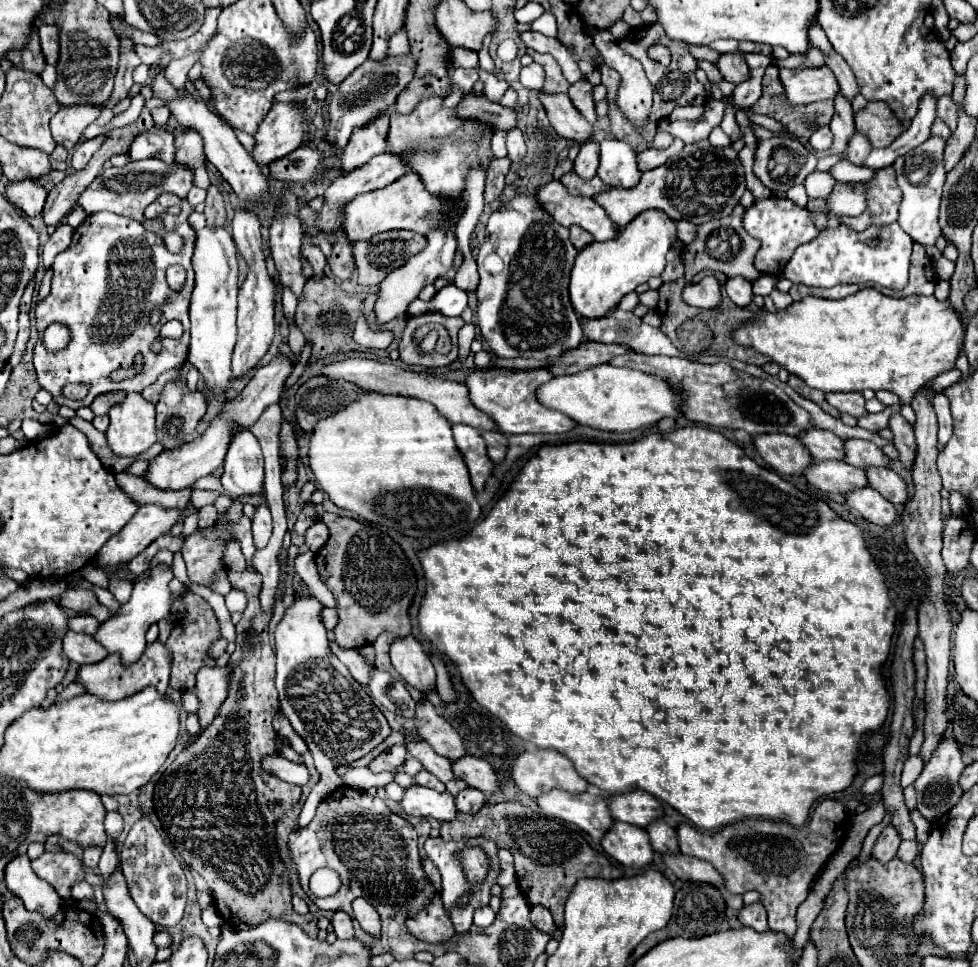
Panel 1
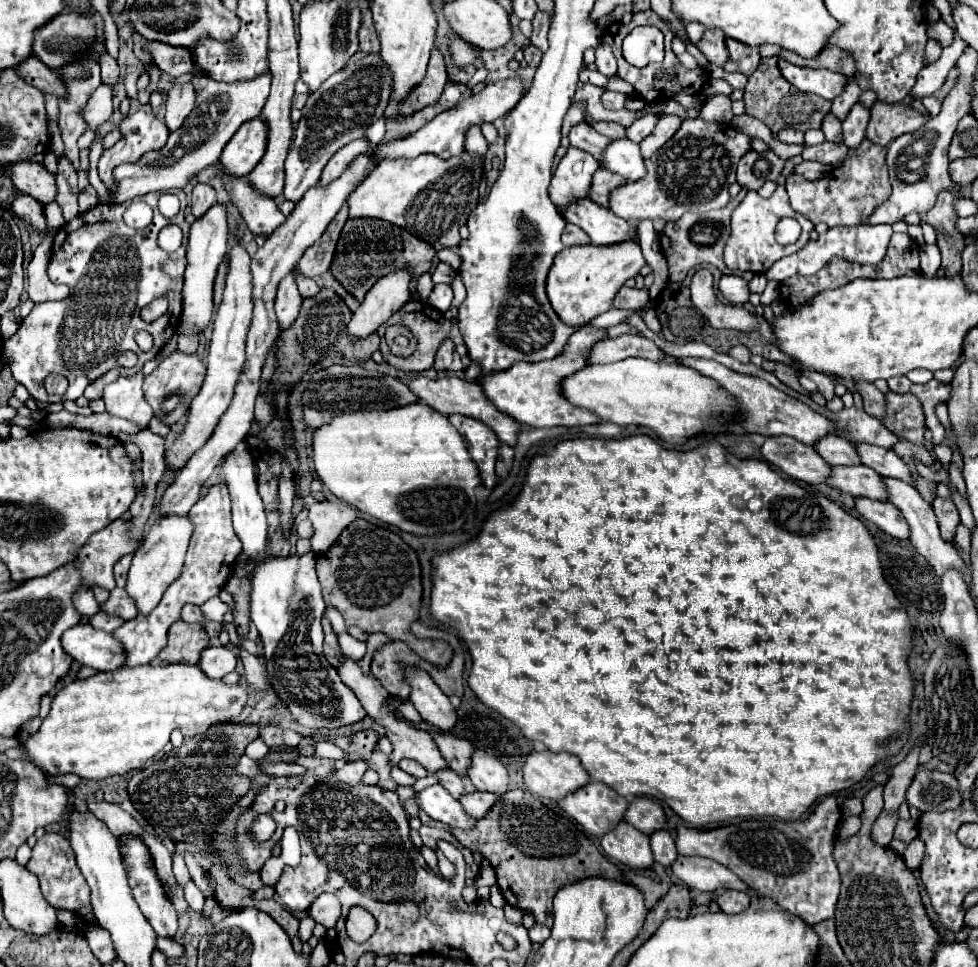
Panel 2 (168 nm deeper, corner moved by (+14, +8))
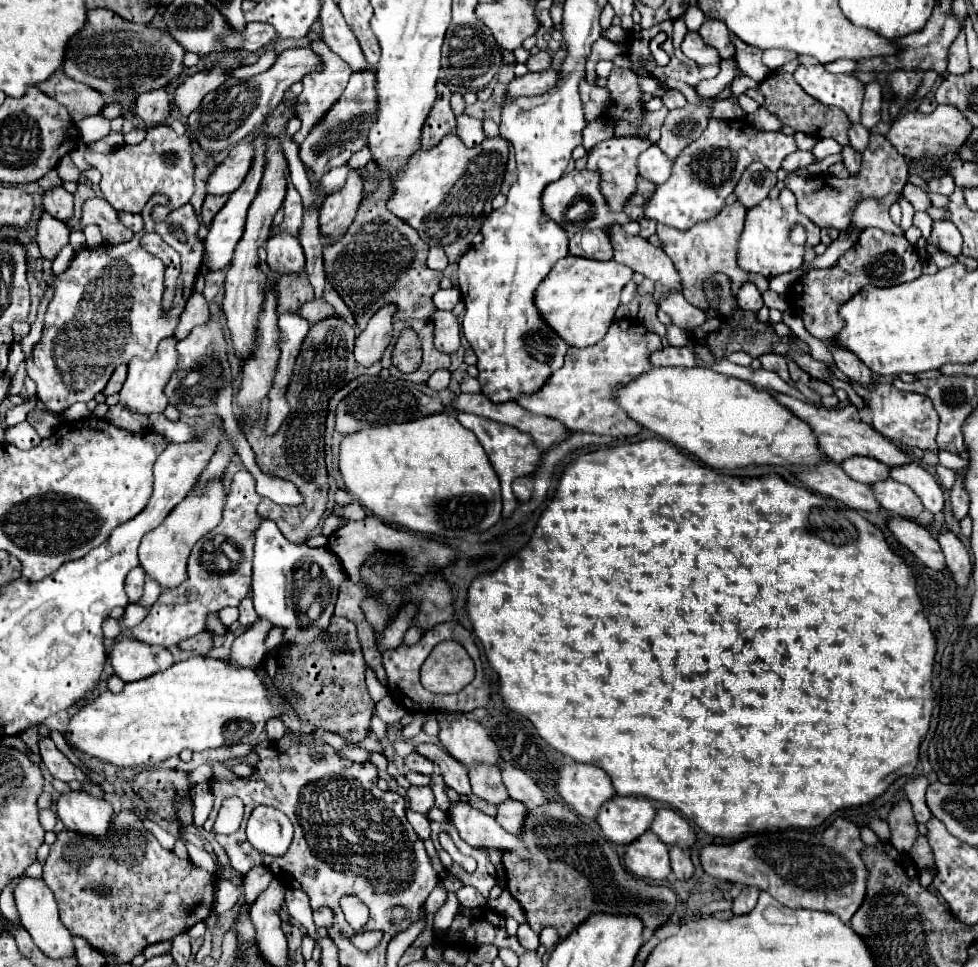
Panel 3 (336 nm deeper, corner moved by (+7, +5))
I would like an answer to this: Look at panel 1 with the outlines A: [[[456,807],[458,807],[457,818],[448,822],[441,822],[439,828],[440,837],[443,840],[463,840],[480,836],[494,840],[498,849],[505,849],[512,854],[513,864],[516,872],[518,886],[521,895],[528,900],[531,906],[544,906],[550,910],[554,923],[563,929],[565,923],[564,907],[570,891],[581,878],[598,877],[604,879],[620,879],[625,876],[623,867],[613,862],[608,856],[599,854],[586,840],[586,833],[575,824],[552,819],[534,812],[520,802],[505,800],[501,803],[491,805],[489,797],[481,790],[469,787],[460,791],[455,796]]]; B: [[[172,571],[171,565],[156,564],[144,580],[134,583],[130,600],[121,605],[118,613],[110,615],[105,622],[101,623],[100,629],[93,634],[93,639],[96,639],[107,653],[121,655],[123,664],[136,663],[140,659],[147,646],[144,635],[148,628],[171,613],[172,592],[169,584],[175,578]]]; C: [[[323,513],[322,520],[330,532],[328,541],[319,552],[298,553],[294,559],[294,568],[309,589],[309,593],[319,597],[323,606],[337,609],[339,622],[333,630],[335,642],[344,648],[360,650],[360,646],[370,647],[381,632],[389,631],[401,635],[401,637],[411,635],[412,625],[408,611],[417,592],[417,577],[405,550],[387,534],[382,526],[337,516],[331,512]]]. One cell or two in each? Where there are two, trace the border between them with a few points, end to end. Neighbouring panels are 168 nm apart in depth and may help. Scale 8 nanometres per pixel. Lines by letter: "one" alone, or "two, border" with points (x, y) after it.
A: two, border (489, 804), (481, 807), (476, 812), (459, 812)
B: one
C: two, border (315, 553), (314, 562), (316, 570), (321, 581), (333, 595), (337, 608)

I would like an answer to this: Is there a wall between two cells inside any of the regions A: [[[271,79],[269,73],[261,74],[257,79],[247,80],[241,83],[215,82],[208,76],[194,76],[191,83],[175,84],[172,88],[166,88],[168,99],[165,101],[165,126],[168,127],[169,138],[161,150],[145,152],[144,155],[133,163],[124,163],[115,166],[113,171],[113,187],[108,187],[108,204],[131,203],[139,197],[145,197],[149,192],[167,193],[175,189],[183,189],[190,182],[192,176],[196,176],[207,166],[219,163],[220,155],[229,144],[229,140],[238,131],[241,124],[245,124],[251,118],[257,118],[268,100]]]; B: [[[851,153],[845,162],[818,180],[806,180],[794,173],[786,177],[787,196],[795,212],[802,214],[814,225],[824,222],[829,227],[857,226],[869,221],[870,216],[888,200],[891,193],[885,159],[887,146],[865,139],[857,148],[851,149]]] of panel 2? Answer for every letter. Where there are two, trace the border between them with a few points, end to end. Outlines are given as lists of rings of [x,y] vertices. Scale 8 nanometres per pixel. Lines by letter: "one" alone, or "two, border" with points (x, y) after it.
A: two, border (191, 83), (195, 95), (194, 105), (181, 125), (171, 132)
B: one

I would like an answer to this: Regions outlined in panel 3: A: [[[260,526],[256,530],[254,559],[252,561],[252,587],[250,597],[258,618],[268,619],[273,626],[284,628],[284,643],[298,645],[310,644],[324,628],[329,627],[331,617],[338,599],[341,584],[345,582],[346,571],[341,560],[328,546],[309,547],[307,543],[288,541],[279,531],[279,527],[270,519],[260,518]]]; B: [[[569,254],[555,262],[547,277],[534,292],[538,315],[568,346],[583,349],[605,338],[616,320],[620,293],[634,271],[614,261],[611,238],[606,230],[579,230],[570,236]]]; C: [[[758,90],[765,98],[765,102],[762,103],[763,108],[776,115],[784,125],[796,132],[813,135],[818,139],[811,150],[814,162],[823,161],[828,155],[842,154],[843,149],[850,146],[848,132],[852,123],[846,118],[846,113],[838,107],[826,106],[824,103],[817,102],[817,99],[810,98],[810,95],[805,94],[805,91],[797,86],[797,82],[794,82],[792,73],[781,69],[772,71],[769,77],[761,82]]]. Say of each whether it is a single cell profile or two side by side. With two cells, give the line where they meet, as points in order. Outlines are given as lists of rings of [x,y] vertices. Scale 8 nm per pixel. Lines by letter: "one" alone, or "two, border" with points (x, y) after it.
A: one
B: two, border (569, 254), (596, 260), (612, 259)
C: two, border (818, 139), (830, 137), (844, 147)

